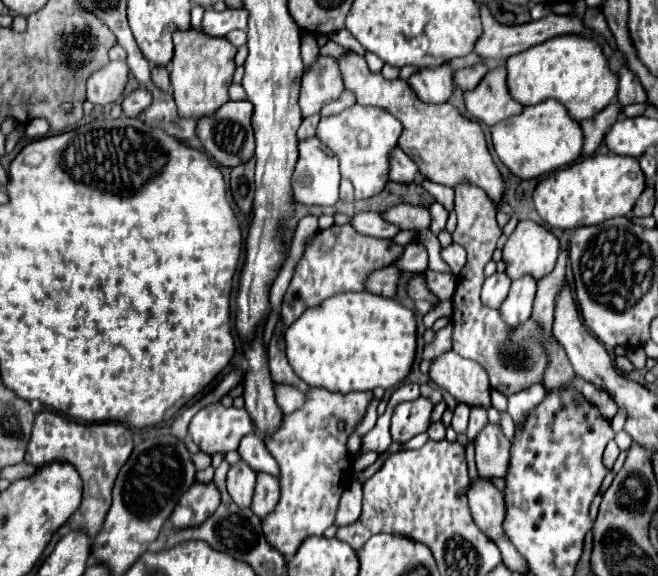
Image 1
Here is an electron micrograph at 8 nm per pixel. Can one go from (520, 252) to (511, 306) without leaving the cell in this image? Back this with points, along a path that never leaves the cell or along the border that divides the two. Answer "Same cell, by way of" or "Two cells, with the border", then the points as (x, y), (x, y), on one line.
Two cells, with the border (512, 281), (515, 281), (516, 279), (521, 279), (522, 277), (529, 275), (530, 277), (535, 278), (537, 282)

